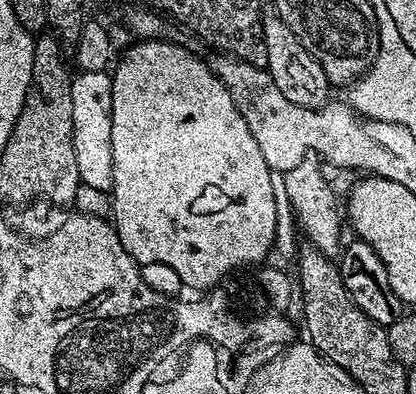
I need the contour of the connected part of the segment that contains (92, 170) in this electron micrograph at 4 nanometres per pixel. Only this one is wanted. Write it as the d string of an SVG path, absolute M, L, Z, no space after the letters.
M105 70L80 71L71 84L71 124L77 176L83 185L106 192L113 188L111 164L111 77Z

